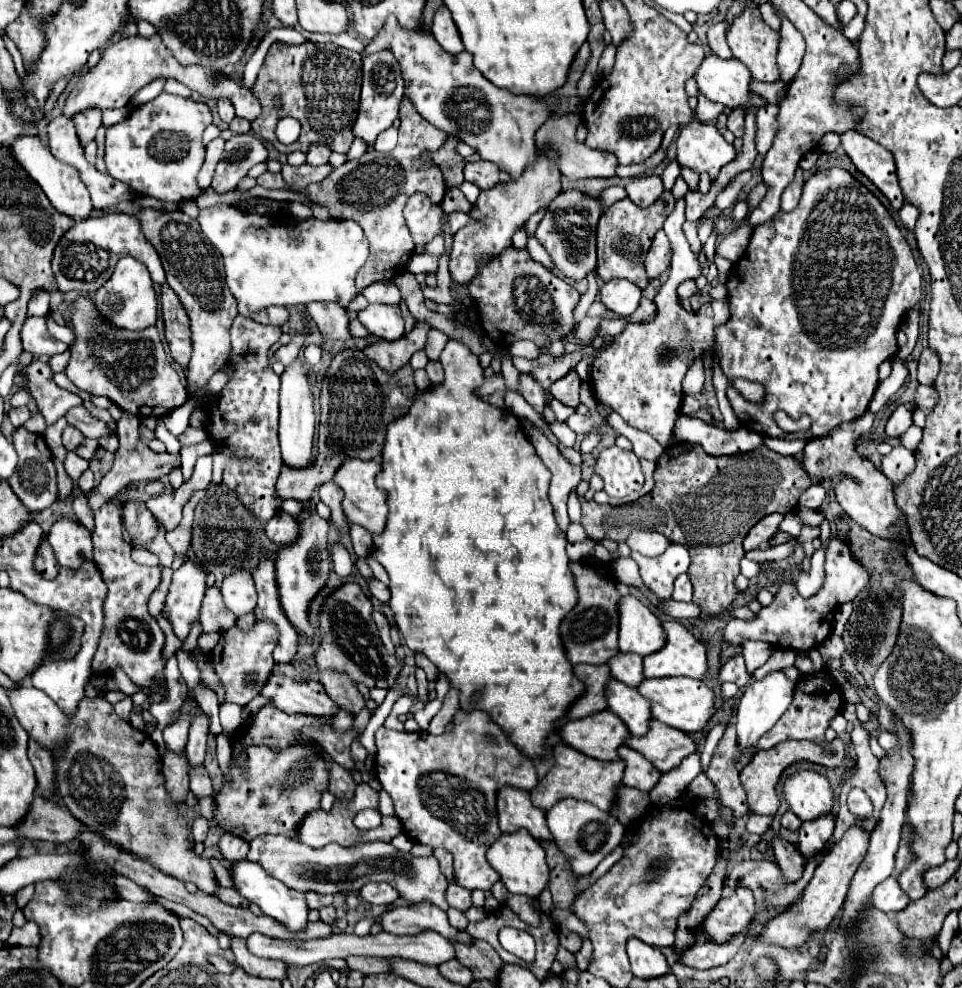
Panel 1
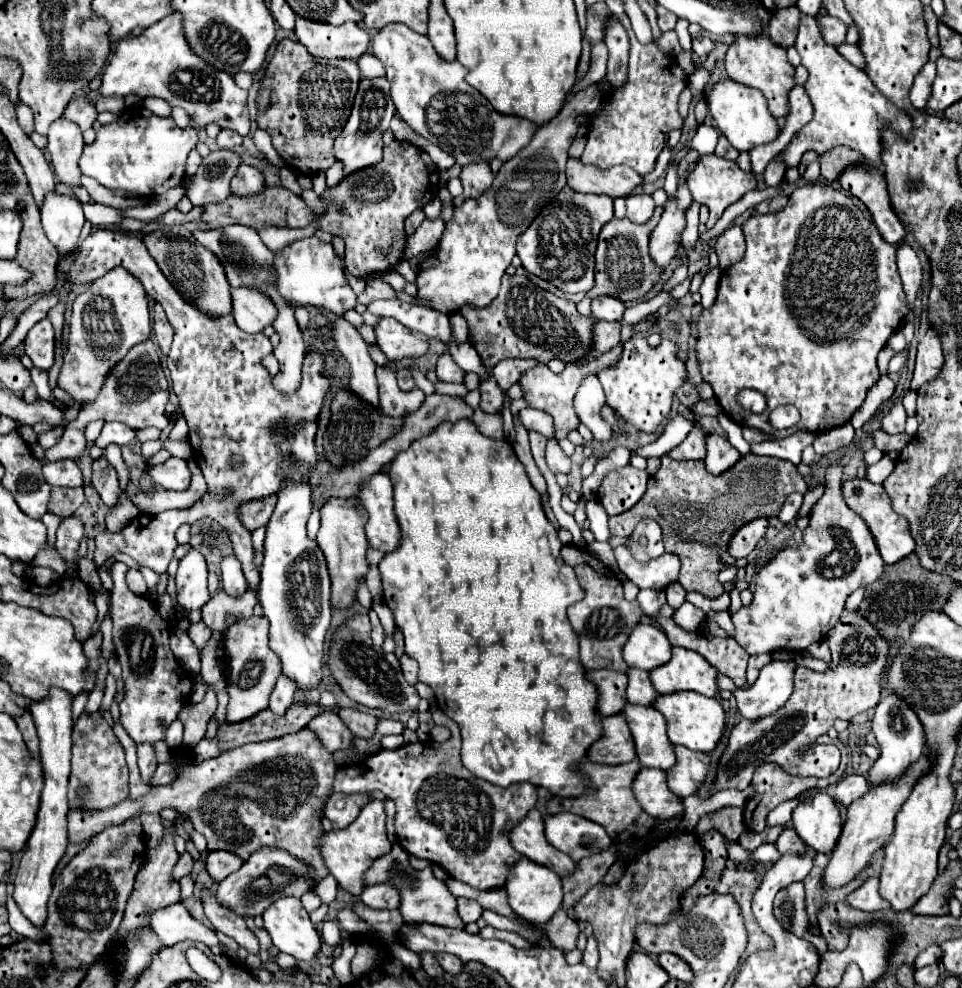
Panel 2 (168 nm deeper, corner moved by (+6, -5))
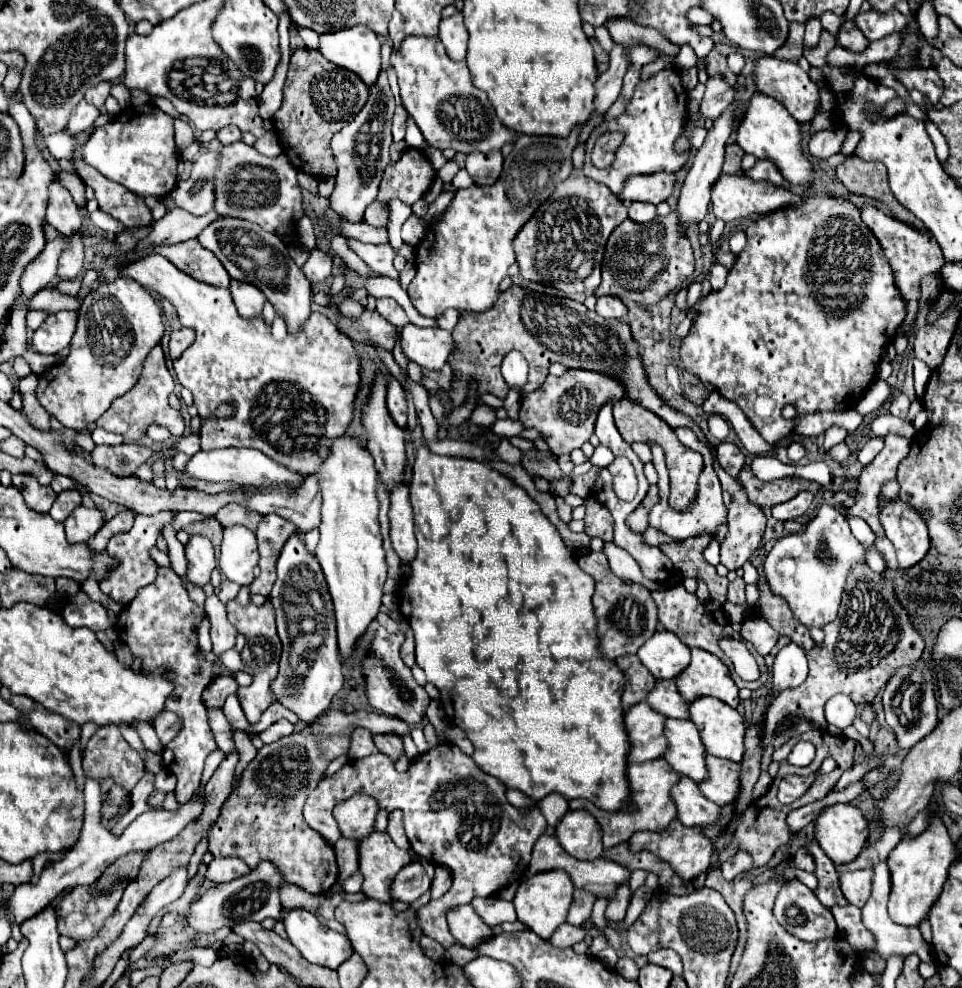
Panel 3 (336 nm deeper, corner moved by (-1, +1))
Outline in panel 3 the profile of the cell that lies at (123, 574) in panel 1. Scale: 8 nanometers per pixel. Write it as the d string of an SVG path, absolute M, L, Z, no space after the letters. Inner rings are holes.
M159 568L159 576L153 584L141 588L133 602L129 602L117 620L117 634L123 644L129 646L135 658L141 658L143 670L167 668L165 678L173 682L173 692L165 702L165 710L175 712L181 720L181 730L163 750L163 764L169 772L177 776L175 796L179 804L189 802L193 792L197 792L205 758L217 748L213 732L207 724L207 710L201 702L201 694L219 670L207 662L197 644L197 626L205 618L203 610L189 600L187 590L183 588L179 576L169 568Z

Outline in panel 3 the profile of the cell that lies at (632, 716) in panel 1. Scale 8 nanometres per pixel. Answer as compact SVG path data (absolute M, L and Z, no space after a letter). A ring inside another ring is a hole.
M667 718L663 734L667 738L667 750L663 758L669 762L669 766L679 774L693 778L695 782L705 780L707 778L705 756L703 756L705 748L701 746L701 738L693 722Z

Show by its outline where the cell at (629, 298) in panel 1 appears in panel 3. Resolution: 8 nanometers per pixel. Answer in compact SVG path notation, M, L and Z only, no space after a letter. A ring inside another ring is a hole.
M601 296L601 298L597 298L595 312L599 316L603 316L603 318L617 318L617 320L625 320L627 318L627 306L615 296Z

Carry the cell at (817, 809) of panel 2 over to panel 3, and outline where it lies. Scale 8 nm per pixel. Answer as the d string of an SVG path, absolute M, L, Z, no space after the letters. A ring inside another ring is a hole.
M853 804L825 806L813 826L817 844L835 864L851 862L869 838L869 822Z

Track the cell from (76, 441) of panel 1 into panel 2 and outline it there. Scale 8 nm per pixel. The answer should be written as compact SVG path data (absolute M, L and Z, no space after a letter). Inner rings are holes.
M54 428L54 430L48 430L48 432L42 432L42 434L38 434L38 444L44 448L44 450L48 450L48 448L52 448L60 438L62 438L62 428Z

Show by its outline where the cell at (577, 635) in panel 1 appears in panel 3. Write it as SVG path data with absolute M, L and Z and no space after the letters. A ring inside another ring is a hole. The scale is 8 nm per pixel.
M587 552L579 556L579 566L587 574L591 574L597 582L595 594L593 594L593 608L597 616L597 638L599 638L599 652L615 660L619 656L629 656L639 650L639 646L657 630L657 608L651 598L651 592L635 584L631 580L623 580L615 576L607 564L607 556L603 552Z

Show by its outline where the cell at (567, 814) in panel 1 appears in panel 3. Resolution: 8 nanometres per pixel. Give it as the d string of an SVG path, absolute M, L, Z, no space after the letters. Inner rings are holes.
M569 810L555 828L559 844L577 860L595 860L603 852L603 830L585 810Z

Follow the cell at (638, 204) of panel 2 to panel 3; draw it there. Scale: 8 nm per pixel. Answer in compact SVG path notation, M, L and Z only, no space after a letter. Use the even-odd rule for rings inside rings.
M633 202L629 206L629 218L635 222L651 222L655 216L655 204L651 202Z

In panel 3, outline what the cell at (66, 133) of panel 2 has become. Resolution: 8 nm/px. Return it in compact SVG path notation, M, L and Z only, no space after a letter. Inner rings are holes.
M79 102L73 112L71 112L71 118L69 118L69 124L67 124L67 130L65 132L73 132L73 134L79 134L79 132L85 132L87 128L91 128L91 124L95 122L95 118L99 116L99 110L95 106L89 106L87 102Z

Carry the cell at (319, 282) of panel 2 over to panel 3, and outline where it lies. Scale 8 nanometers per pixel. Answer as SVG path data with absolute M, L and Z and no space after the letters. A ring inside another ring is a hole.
M313 248L313 250L309 252L307 262L301 266L301 270L303 270L305 278L307 278L313 286L317 286L319 282L325 282L327 278L333 276L331 256L325 254L325 252L321 252L319 248Z

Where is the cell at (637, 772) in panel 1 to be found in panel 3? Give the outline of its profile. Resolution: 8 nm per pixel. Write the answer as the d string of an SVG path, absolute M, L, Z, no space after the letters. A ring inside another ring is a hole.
M681 776L671 788L671 800L677 806L677 820L685 826L707 826L717 822L719 806L709 802L691 782L691 778Z

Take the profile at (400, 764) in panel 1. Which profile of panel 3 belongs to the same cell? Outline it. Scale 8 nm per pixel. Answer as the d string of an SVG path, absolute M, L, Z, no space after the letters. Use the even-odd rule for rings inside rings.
M451 742L437 744L429 752L415 756L405 772L397 772L393 758L383 752L349 760L339 772L321 780L317 790L309 794L303 810L305 822L321 832L327 842L335 844L341 834L331 810L337 802L359 792L373 798L377 796L379 806L387 812L401 808L405 832L415 854L451 870L451 890L443 898L417 910L417 924L423 934L437 940L443 948L455 942L447 928L445 912L453 906L469 904L473 896L491 896L521 880L529 866L533 842L547 828L537 804L533 804L527 814L509 804L505 784L477 768L473 758Z

